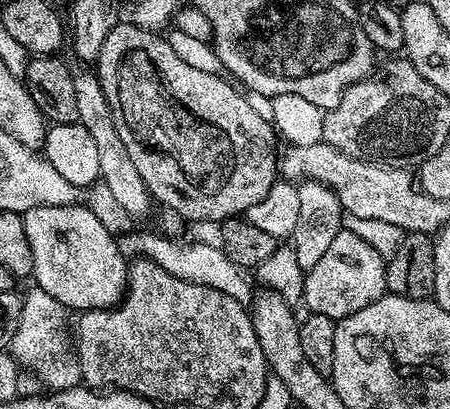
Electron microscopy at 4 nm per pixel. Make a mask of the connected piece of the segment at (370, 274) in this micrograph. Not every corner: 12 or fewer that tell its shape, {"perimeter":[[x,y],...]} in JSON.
{"perimeter":[[343,229],[306,272],[304,306],[345,319],[386,294],[383,256]]}

